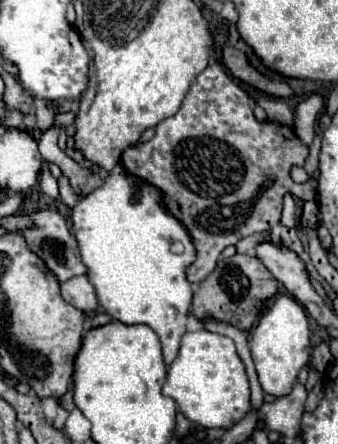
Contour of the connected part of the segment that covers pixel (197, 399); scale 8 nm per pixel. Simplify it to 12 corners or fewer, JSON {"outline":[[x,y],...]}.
{"outline":[[187,332],[163,394],[203,428],[251,410],[233,340]]}

